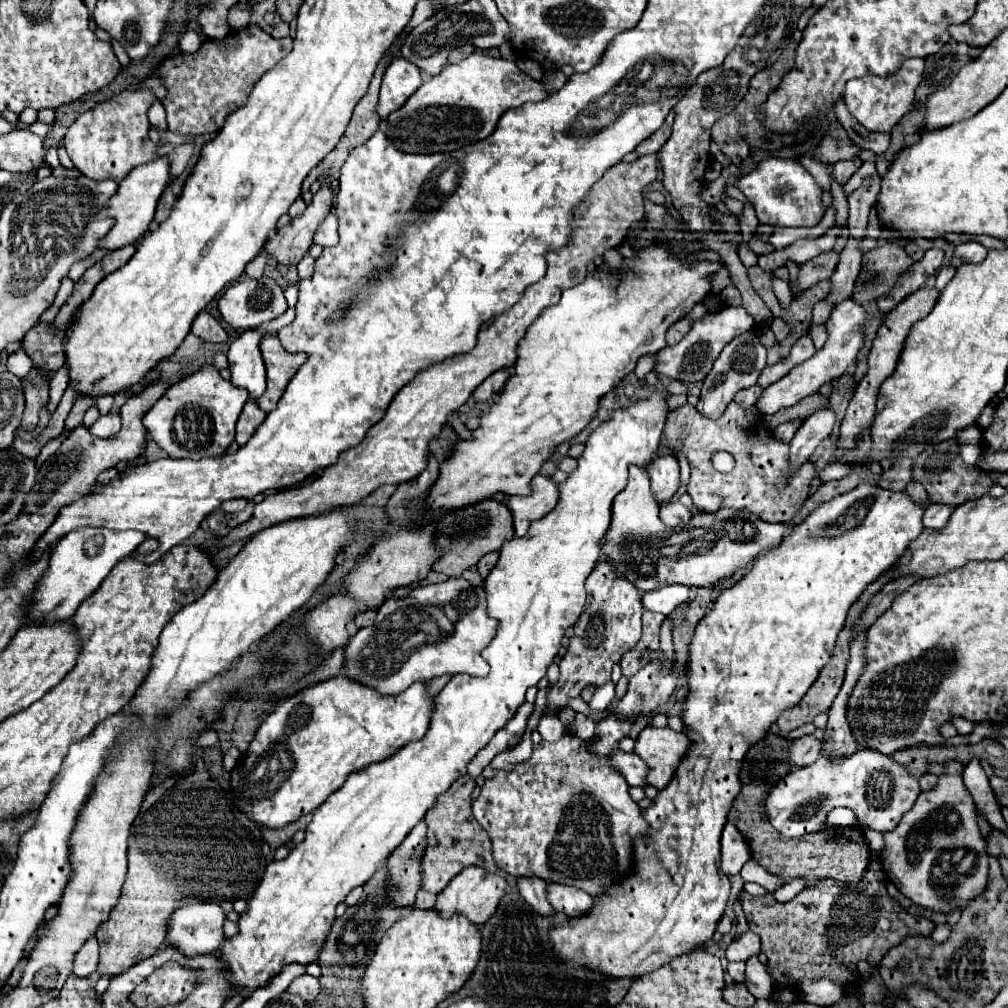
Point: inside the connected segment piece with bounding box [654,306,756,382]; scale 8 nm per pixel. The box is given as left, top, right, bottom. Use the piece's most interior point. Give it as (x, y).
(690, 361)

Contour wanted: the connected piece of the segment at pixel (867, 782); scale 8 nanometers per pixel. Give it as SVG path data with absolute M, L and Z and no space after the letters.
M860 748L842 758L822 754L814 764L792 770L770 792L766 814L774 822L774 828L786 838L822 830L828 812L836 806L850 808L856 814L856 820L868 830L892 832L898 826L898 820L902 820L902 816L914 806L918 794L920 786L916 776L910 776L910 772L892 760L892 756Z

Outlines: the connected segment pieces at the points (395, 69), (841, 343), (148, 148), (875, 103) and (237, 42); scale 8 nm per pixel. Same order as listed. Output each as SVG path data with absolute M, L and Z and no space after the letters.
M394 58L380 86L380 102L378 102L380 118L386 118L390 112L400 108L408 100L408 96L418 90L420 84L422 76L418 66L410 64L404 58Z
M844 300L842 304L838 304L832 310L832 314L830 314L830 318L826 322L826 330L828 330L826 344L820 350L816 350L816 354L810 360L794 366L782 380L778 380L772 386L768 386L764 390L764 394L760 396L760 400L756 402L756 410L760 414L774 414L780 408L794 406L802 398L806 398L810 394L816 394L826 382L840 378L846 372L846 368L852 362L856 362L858 352L864 346L864 338L866 338L864 324L866 324L866 310L862 306L854 304L852 300Z
M138 88L138 90L124 90L118 96L96 104L92 110L82 112L66 130L64 136L64 148L70 156L70 160L74 162L76 170L80 170L80 174L84 174L86 178L92 180L116 180L122 182L130 170L134 170L140 164L146 164L150 160L156 158L156 150L158 146L148 138L148 130L150 130L150 122L148 122L148 108L152 106L152 102L156 100L154 92L150 88Z
M906 58L902 66L890 76L864 76L846 82L844 102L850 114L864 126L868 132L890 132L892 126L912 110L914 90L922 80L924 72L924 58Z
M250 24L246 30L240 32L230 32L226 38L222 40L206 40L202 42L202 46L194 52L194 54L176 54L168 60L164 60L158 68L156 68L156 76L160 76L168 88L166 98L162 100L162 106L166 108L166 116L168 116L168 130L176 132L176 134L210 134L210 132L218 132L224 126L224 120L228 118L228 114L232 114L238 106L242 106L250 94L250 90L254 88L254 84L268 72L274 68L274 64L279 62L293 48L293 39L290 36L276 39L270 34L266 34L262 28L258 28L256 24Z

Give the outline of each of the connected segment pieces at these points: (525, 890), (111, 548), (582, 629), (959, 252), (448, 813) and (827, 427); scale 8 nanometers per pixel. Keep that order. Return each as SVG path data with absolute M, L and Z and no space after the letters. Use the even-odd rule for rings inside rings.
M522 878L522 882L518 884L522 898L542 916L552 916L554 908L546 898L546 882L538 880L538 878Z
M86 526L74 530L58 540L58 546L50 552L50 564L46 568L46 576L42 576L38 584L38 592L34 592L32 608L28 612L30 620L66 620L72 618L78 606L102 584L108 572L126 556L130 556L142 542L146 534L138 530L108 530L104 526ZM100 540L100 544L98 544Z
M600 560L586 580L588 600L580 614L580 620L574 624L574 636L570 646L560 660L560 680L548 690L548 704L556 710L564 708L568 698L578 696L580 690L588 684L600 686L612 674L612 664L622 658L624 652L632 650L640 640L642 630L642 600L638 588L630 584L624 576L616 574L610 560Z
M966 242L958 244L954 250L954 258L960 258L962 262L982 262L986 258L986 248L978 242Z
M470 776L458 778L442 796L438 796L436 804L424 816L424 820L428 824L428 836L426 836L424 856L420 860L422 888L432 894L440 894L446 888L446 884L466 866L482 866L490 872L496 872L496 864L492 860L490 838L472 816L470 794L472 794L474 786L476 784Z
M822 408L816 410L812 416L808 416L790 442L790 464L796 468L804 460L808 460L810 454L816 450L816 446L832 434L834 424L836 414L832 408Z

